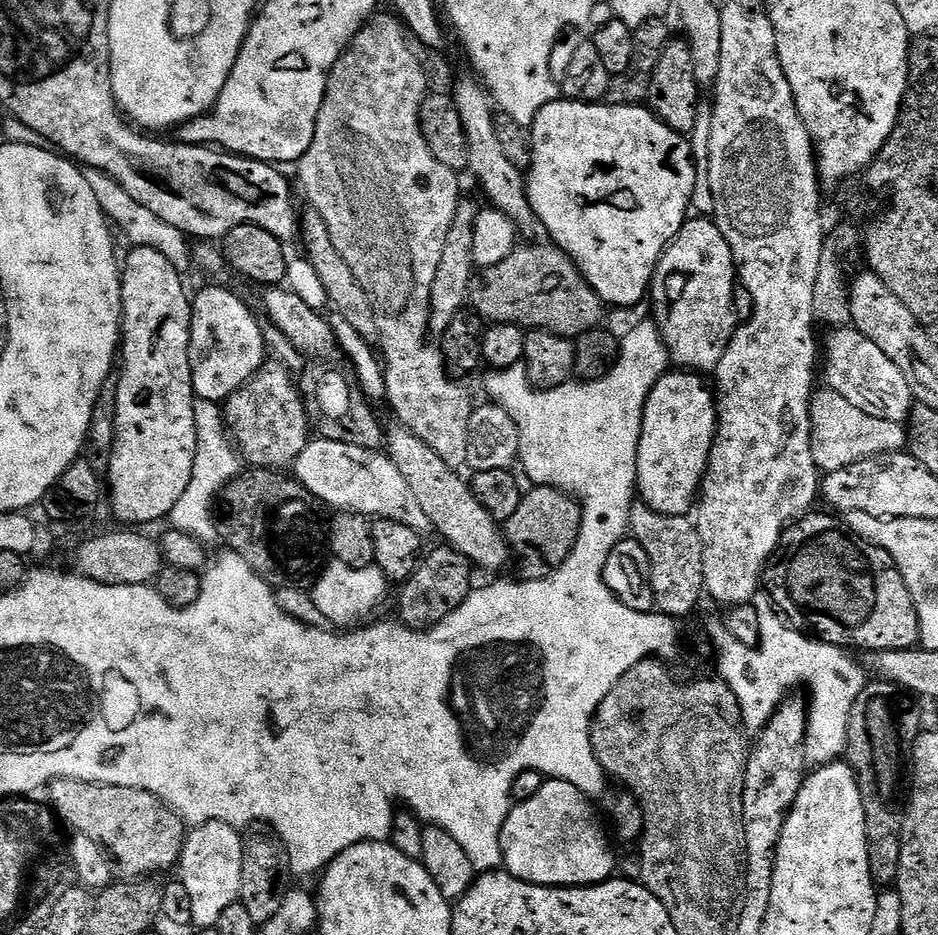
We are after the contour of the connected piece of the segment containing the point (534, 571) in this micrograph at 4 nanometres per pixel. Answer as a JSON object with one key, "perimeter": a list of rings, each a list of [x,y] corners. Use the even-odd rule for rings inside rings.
{"perimeter":[[[534,486],[521,495],[518,510],[514,510],[514,514],[503,521],[502,531],[508,539],[508,547],[515,563],[516,560],[520,563],[521,577],[524,580],[546,578],[554,570],[558,570],[562,562],[566,562],[580,533],[583,513],[584,509],[575,498],[557,488]]]}

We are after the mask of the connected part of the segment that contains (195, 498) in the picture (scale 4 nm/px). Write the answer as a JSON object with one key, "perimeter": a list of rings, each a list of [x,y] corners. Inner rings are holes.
{"perimeter":[[[197,406],[194,410],[195,434],[198,439],[198,446],[195,447],[194,470],[192,471],[190,483],[186,486],[185,493],[178,498],[178,503],[169,514],[169,523],[177,531],[186,533],[201,542],[215,541],[217,539],[213,508],[220,490],[233,479],[242,468],[242,460],[235,448],[234,442],[224,423],[223,409],[218,406]]]}

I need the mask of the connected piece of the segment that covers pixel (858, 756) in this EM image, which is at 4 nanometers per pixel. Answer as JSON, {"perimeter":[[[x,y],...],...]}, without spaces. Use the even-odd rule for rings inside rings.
{"perimeter":[[[868,682],[862,694],[858,694],[848,719],[846,760],[854,770],[858,790],[862,794],[870,874],[880,886],[888,886],[895,881],[902,856],[900,839],[904,816],[908,812],[912,747],[922,731],[920,708],[916,703],[917,697],[904,691],[899,684]]]}

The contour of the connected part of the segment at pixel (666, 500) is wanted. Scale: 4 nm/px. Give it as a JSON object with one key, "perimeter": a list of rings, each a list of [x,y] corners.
{"perimeter":[[[669,370],[653,386],[644,407],[640,445],[636,451],[636,487],[643,503],[667,516],[688,516],[698,499],[712,443],[716,437],[716,398],[703,375],[691,370]]]}

